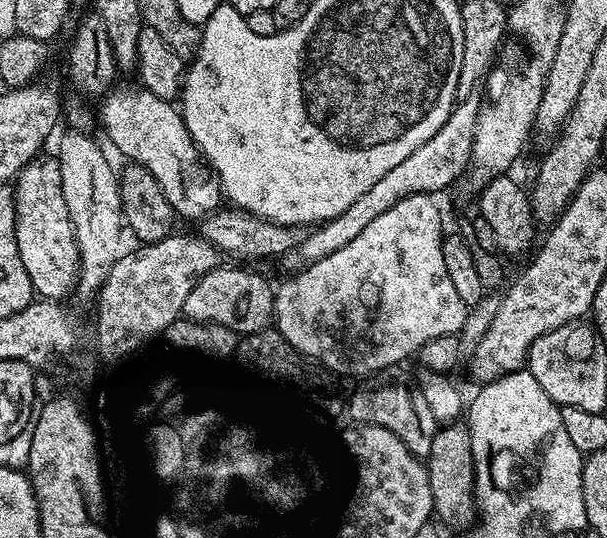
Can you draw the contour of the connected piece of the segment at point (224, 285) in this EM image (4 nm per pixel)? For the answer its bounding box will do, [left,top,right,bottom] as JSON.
[184,265,275,336]

